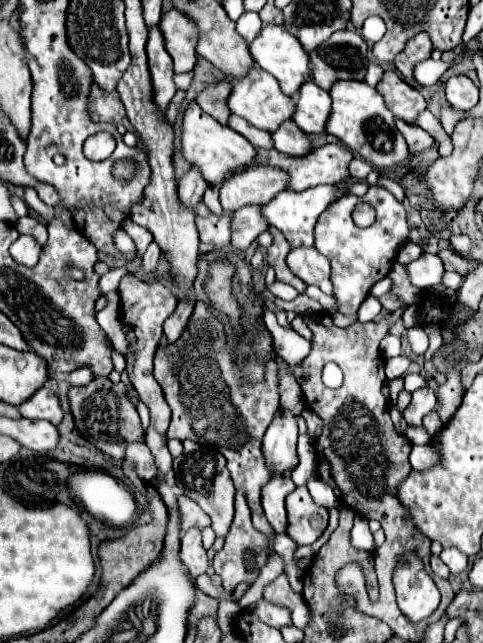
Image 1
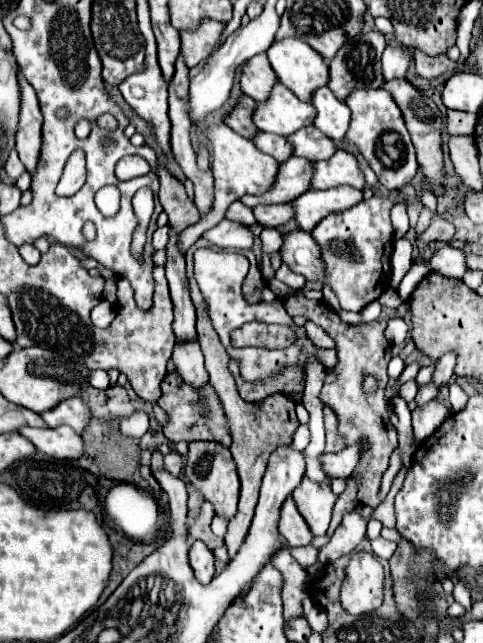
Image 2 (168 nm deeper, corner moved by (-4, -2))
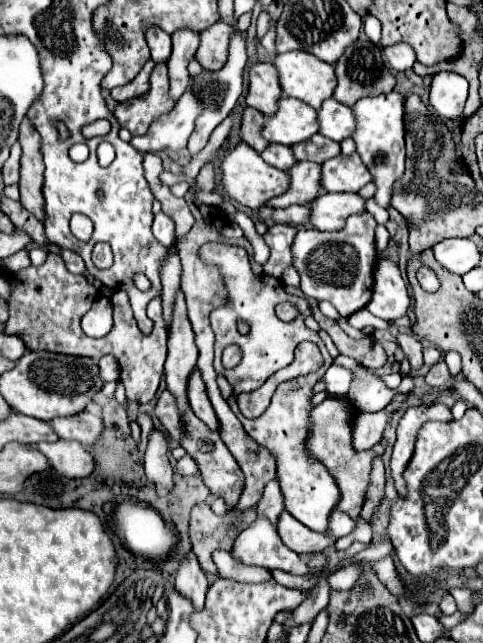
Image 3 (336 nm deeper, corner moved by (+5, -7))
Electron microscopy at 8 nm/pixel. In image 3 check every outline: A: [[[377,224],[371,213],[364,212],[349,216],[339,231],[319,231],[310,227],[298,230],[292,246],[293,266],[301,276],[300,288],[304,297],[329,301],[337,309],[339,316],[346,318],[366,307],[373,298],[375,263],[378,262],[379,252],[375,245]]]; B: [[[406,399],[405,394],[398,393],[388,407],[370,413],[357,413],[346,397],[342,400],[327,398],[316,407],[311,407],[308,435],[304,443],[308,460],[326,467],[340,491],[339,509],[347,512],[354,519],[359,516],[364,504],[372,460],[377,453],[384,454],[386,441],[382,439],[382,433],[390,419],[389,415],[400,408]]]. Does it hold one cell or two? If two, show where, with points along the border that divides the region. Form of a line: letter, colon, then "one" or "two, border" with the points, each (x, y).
A: one
B: two, border (357, 413), (353, 417), (351, 445), (357, 451), (367, 450), (383, 439)

